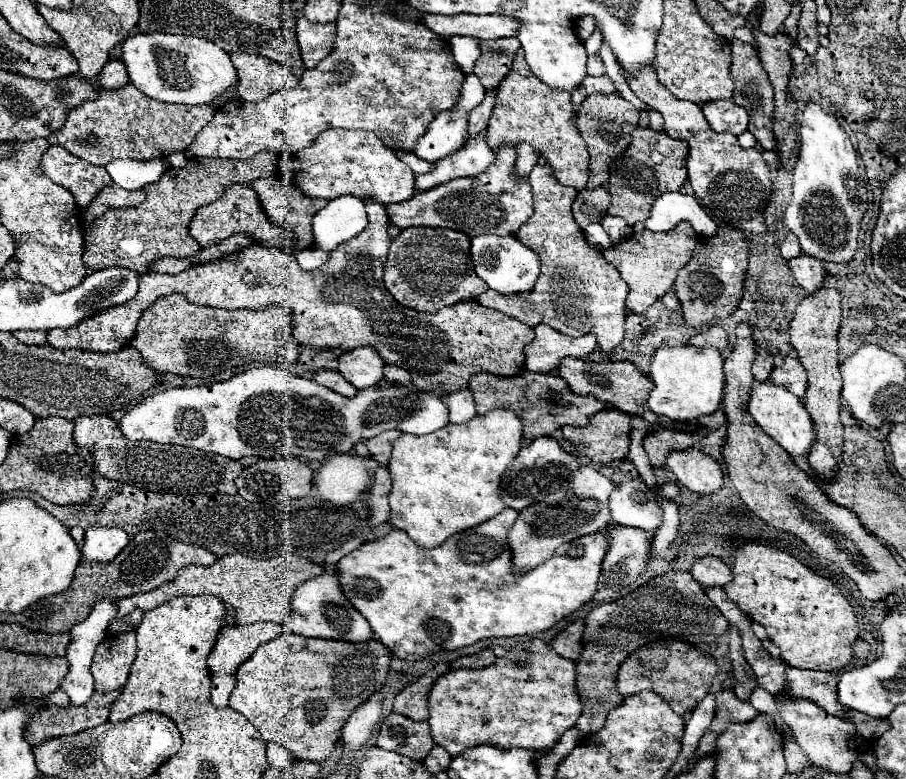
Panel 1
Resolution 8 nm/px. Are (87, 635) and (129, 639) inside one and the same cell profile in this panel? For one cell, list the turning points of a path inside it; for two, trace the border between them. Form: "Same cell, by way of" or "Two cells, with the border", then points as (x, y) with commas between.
Two cells, with the border (95, 692), (94, 678), (91, 674), (91, 664), (93, 662), (97, 646), (108, 636), (108, 633)

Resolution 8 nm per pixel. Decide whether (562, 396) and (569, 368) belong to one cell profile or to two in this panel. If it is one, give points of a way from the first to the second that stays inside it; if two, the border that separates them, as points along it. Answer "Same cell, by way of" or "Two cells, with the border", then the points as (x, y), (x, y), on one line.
Two cells, with the border (554, 372), (564, 379), (568, 387), (576, 395), (593, 395), (600, 399), (600, 401), (605, 401), (609, 406)

